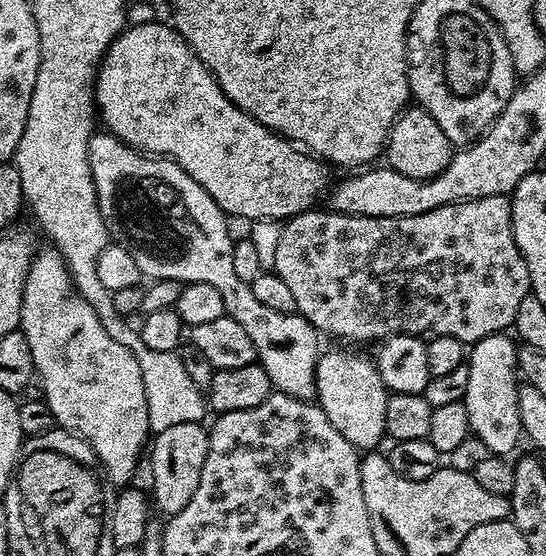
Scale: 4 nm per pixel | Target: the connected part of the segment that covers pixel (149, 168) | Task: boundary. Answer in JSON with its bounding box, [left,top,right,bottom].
[88,131,322,401]

